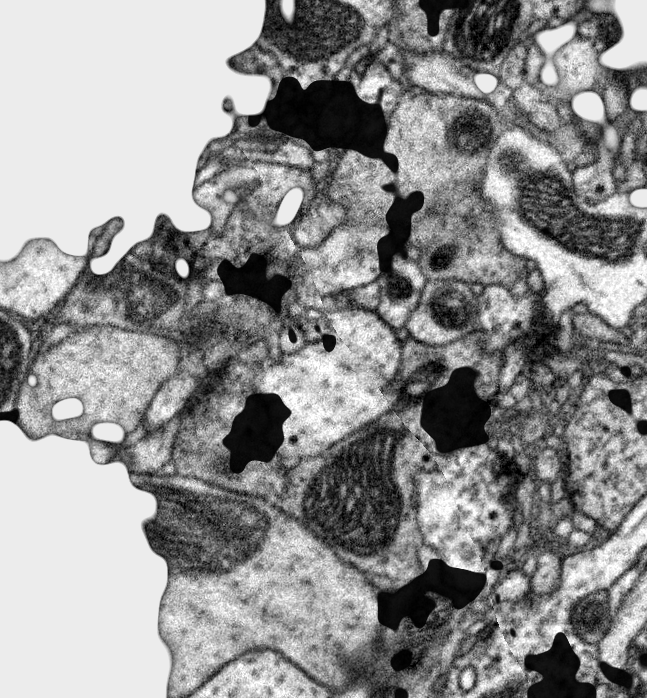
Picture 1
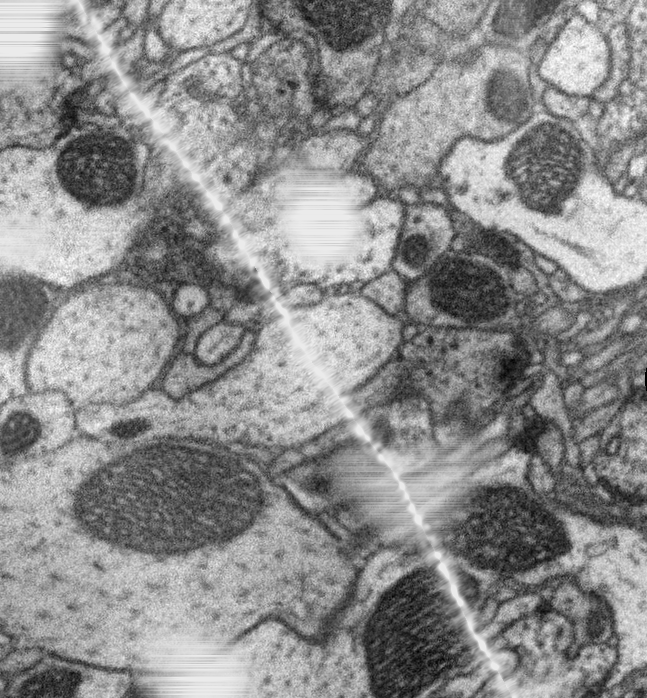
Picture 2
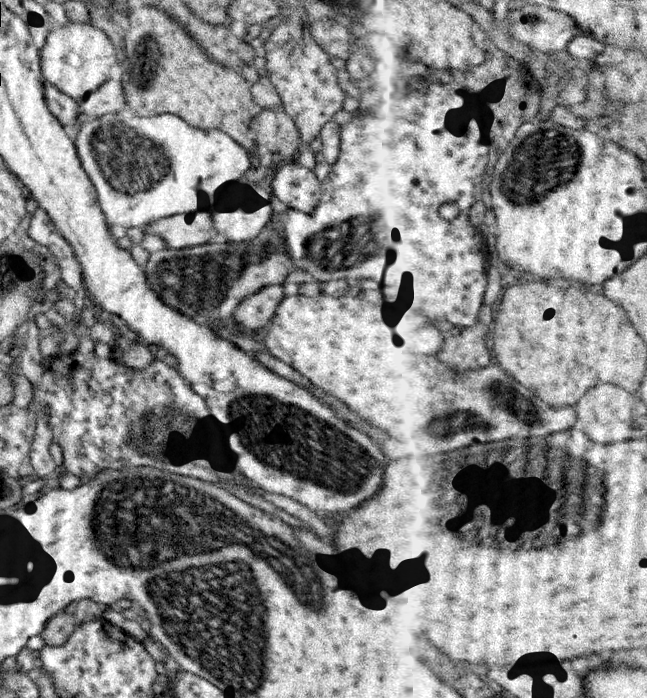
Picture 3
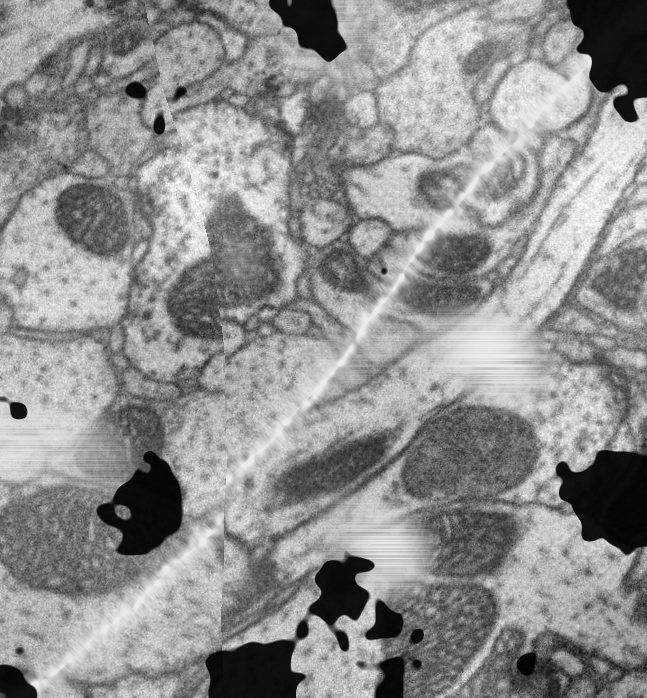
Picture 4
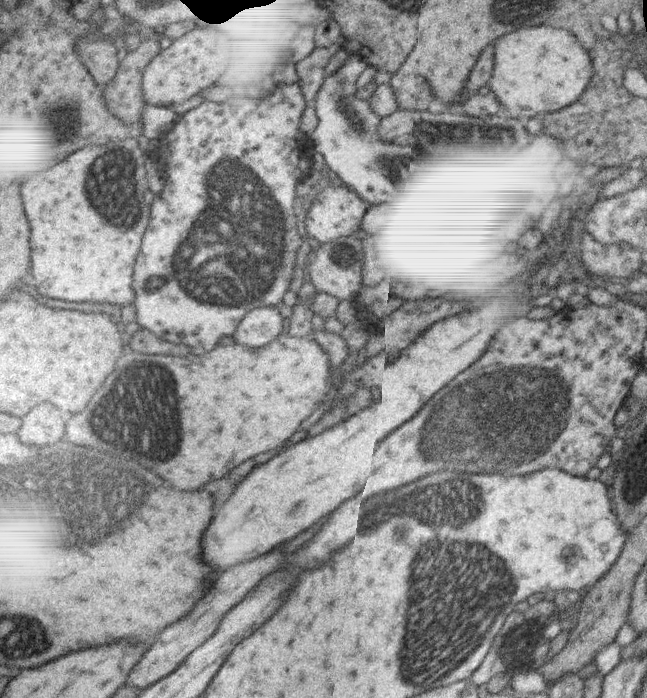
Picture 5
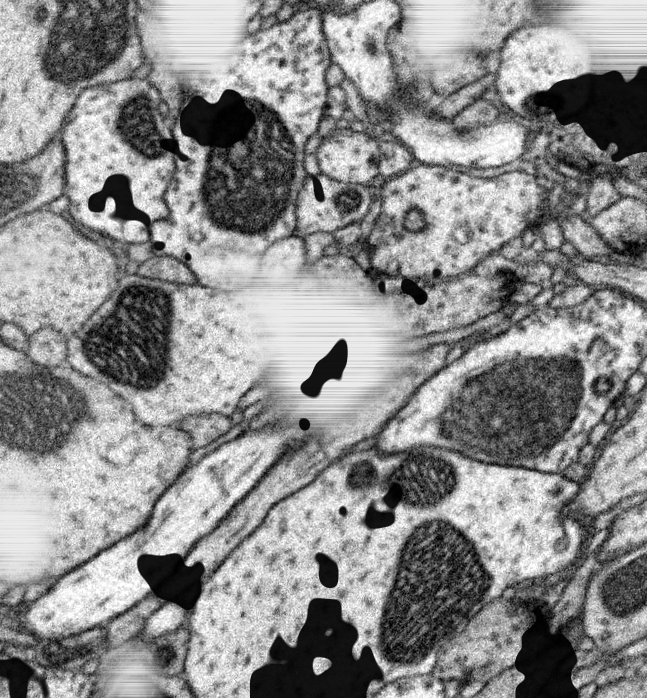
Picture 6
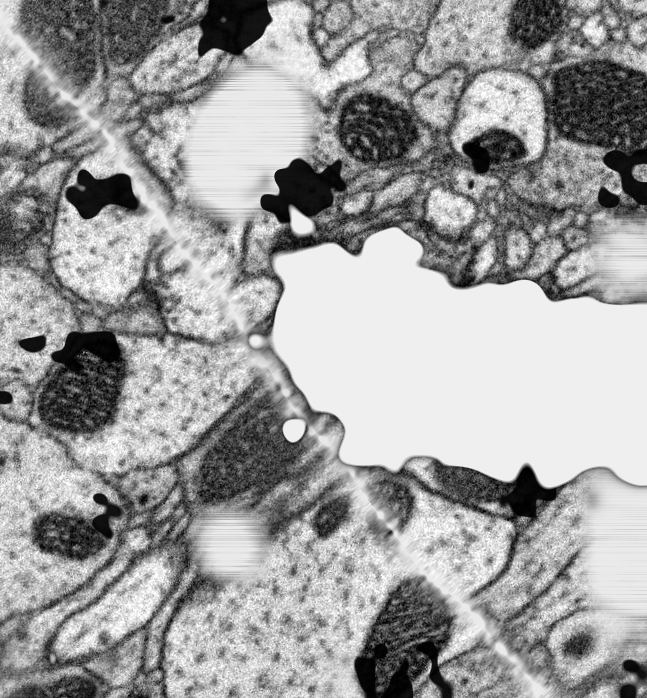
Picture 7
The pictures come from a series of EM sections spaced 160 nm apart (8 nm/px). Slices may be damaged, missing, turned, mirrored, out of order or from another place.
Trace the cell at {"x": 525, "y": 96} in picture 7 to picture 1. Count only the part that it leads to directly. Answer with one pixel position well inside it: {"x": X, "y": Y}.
{"x": 565, "y": 68}

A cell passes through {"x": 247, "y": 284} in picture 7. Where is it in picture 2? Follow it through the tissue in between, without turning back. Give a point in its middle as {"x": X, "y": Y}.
{"x": 217, "y": 344}

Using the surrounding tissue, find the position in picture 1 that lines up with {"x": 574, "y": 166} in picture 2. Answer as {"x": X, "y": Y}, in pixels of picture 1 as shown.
{"x": 541, "y": 172}

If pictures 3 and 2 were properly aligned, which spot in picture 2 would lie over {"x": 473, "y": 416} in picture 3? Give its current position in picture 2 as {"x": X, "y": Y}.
{"x": 178, "y": 414}

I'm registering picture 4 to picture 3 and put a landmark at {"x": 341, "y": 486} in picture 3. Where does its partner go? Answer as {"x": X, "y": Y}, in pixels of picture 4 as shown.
{"x": 290, "y": 511}

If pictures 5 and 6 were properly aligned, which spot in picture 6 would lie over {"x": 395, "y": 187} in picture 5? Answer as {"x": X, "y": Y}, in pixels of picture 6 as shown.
{"x": 414, "y": 139}

